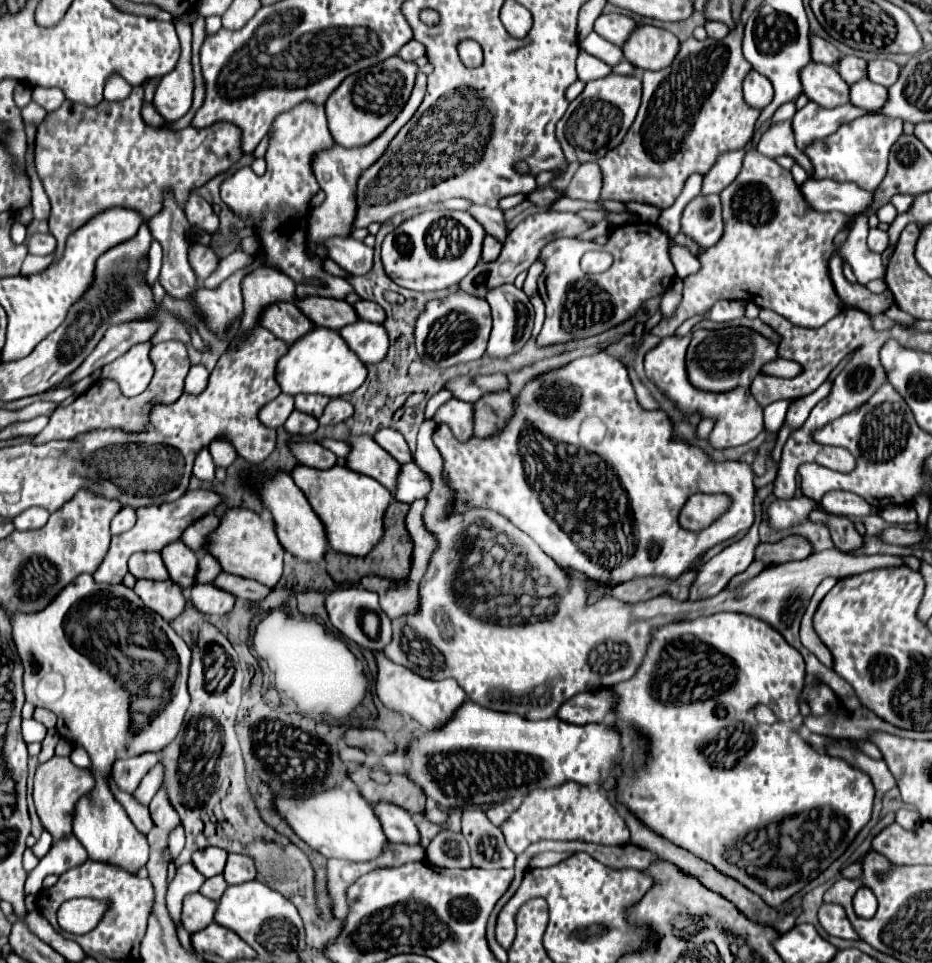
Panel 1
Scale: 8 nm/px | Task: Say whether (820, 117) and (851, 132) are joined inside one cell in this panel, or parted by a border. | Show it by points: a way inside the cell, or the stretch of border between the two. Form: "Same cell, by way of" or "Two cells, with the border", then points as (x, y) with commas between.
Two cells, with the border (805, 154), (805, 150), (811, 144), (826, 140), (839, 129), (839, 126), (851, 122), (851, 120), (859, 116), (864, 116), (866, 113)

